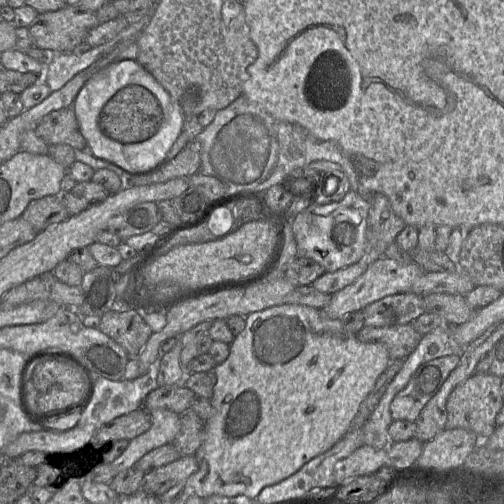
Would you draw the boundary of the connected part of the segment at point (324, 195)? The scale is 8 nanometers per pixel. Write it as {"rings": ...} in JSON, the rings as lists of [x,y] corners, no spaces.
{"rings":[[[318,160],[291,172],[290,179],[305,178],[313,183],[312,202],[340,201],[350,191],[350,182],[342,167],[332,161]]]}

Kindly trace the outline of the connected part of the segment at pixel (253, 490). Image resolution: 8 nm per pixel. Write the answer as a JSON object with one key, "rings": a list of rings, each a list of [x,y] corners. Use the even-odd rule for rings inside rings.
{"rings":[[[282,304],[250,313],[246,316],[246,326],[230,344],[228,358],[214,368],[216,384],[210,399],[211,417],[205,422],[204,441],[195,453],[199,463],[198,470],[188,478],[188,494],[202,499],[212,495],[235,497],[244,495],[256,499],[263,488],[276,484],[296,473],[303,465],[316,456],[331,449],[349,430],[362,402],[374,389],[379,376],[391,362],[387,348],[379,342],[362,342],[356,334],[350,333],[340,319],[330,319],[322,311],[310,306]]]}

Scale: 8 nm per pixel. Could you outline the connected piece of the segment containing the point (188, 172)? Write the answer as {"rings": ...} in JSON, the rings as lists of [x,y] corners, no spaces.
{"rings":[[[196,140],[190,142],[161,171],[150,175],[136,175],[127,181],[128,185],[144,186],[164,183],[175,178],[189,178],[200,170],[201,158],[199,144]]]}

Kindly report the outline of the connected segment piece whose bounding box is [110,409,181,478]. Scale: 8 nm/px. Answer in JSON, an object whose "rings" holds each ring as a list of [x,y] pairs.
{"rings":[[[167,409],[150,410],[152,425],[148,431],[130,440],[127,449],[110,465],[113,478],[133,467],[145,454],[166,444],[172,444],[181,429],[180,415]]]}

